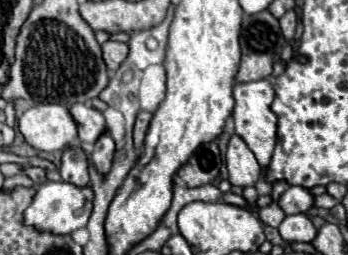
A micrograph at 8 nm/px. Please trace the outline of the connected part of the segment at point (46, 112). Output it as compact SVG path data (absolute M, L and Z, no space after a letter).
M35 104L19 118L19 130L25 142L41 152L63 150L77 138L73 118L59 104Z

